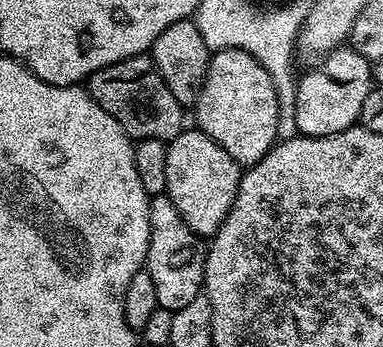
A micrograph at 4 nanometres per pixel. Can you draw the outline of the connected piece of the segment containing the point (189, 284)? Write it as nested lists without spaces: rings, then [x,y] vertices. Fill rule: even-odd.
[[[165,192],[151,198],[149,228],[151,235],[149,236],[149,252],[145,269],[149,272],[149,276],[153,276],[153,288],[157,291],[159,309],[174,312],[185,308],[185,304],[190,304],[193,296],[200,294],[203,288],[203,273],[207,259],[204,239],[195,234],[193,228],[189,228],[189,224],[185,224],[185,220],[181,220],[181,212],[177,212],[173,200],[169,200],[169,196]]]

